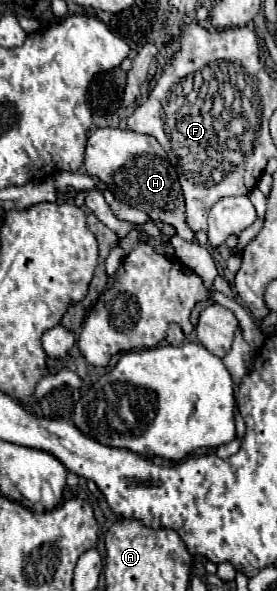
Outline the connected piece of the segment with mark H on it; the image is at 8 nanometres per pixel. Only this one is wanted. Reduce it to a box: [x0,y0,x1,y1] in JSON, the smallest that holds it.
[84,127,194,239]

